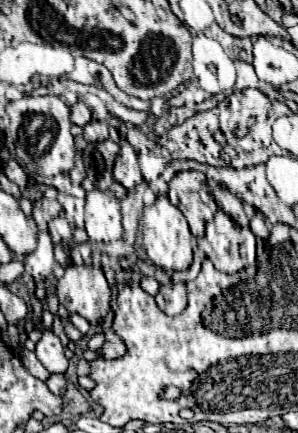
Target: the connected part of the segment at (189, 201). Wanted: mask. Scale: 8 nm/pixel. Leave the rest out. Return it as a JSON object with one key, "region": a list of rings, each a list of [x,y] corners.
{"region":[[[200,171],[176,173],[170,181],[168,197],[188,219],[192,235],[204,237],[206,221],[210,221],[218,209],[206,185],[206,175]]]}

